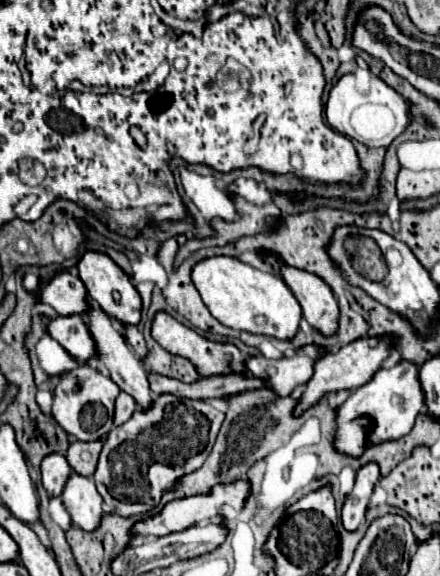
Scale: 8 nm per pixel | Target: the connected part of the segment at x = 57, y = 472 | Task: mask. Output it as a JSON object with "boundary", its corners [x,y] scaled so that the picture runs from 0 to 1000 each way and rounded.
{"boundary":[[[118,785],[105,795],[95,795],[91,819],[95,819],[95,840],[109,851],[109,858],[114,861],[136,861],[164,813],[159,813],[159,806],[150,802],[150,795],[141,788]]]}

